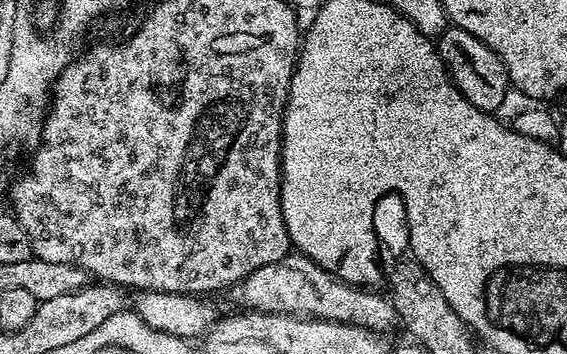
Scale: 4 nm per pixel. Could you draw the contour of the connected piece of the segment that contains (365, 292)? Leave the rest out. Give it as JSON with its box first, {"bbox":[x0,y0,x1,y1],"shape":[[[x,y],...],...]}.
{"bbox":[232,253,396,333],"shape":[[[297,253],[286,255],[280,261],[272,261],[272,265],[260,265],[260,269],[252,269],[252,273],[248,273],[246,277],[233,285],[232,292],[243,303],[243,308],[261,311],[267,315],[326,319],[330,323],[347,323],[375,333],[383,333],[382,331],[388,330],[393,323],[396,323],[394,307],[385,294],[377,295],[379,293],[377,290],[353,287],[350,283],[344,283],[331,272],[316,265],[316,261]]]}

